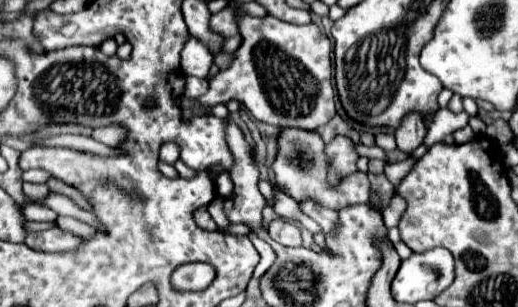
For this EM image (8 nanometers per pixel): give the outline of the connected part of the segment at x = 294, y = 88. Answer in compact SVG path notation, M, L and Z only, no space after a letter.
M239 16L243 34L243 46L235 52L235 60L223 72L219 72L201 98L181 98L181 108L187 110L211 110L217 104L236 100L243 104L253 118L271 126L295 126L317 130L335 116L337 92L331 84L331 42L315 24L297 26L273 16L251 18Z

